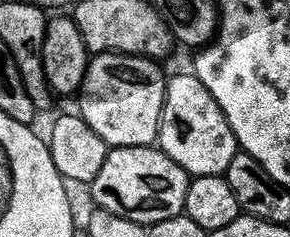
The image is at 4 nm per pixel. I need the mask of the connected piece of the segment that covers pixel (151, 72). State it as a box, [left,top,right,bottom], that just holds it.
[78,54,166,146]

